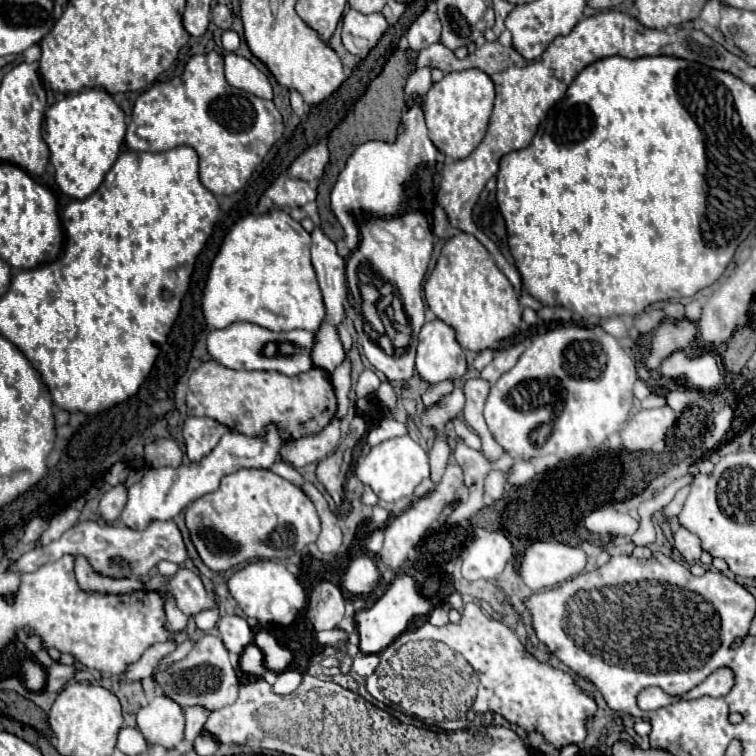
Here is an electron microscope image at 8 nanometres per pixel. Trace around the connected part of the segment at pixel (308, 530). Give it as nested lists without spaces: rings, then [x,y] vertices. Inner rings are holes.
[[[243,468],[225,476],[215,492],[197,498],[187,508],[185,522],[201,560],[215,572],[259,558],[285,560],[315,542],[321,530],[317,510],[301,488],[257,468]]]

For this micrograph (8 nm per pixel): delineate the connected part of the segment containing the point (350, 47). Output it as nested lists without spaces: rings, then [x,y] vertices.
[[[349,10],[343,16],[341,38],[343,46],[349,54],[365,58],[369,50],[379,42],[383,32],[387,30],[387,22],[383,14],[361,14],[357,10]]]

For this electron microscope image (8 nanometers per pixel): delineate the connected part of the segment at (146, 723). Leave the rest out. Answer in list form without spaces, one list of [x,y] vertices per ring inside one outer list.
[[[155,696],[149,706],[137,712],[137,724],[153,746],[159,744],[173,750],[183,738],[185,718],[181,706],[177,706],[173,700],[167,696]]]

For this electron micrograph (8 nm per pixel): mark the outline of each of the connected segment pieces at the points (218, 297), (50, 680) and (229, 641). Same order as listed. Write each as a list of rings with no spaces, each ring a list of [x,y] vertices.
[[[273,210],[267,214],[251,214],[233,224],[233,228],[223,238],[215,260],[211,262],[207,284],[203,290],[203,316],[211,328],[227,328],[233,322],[253,322],[267,330],[309,330],[317,332],[323,318],[325,306],[323,296],[315,278],[315,270],[311,266],[311,236],[303,230],[303,226],[293,220],[283,210]]]
[[[51,664],[47,670],[47,680],[45,680],[45,690],[47,692],[61,692],[63,686],[73,678],[75,668],[73,666],[63,666],[63,664]]]
[[[223,616],[223,618],[219,618],[217,628],[219,628],[219,634],[221,634],[221,640],[223,640],[225,648],[231,654],[241,656],[245,646],[249,646],[253,642],[253,630],[245,622],[245,618]]]

